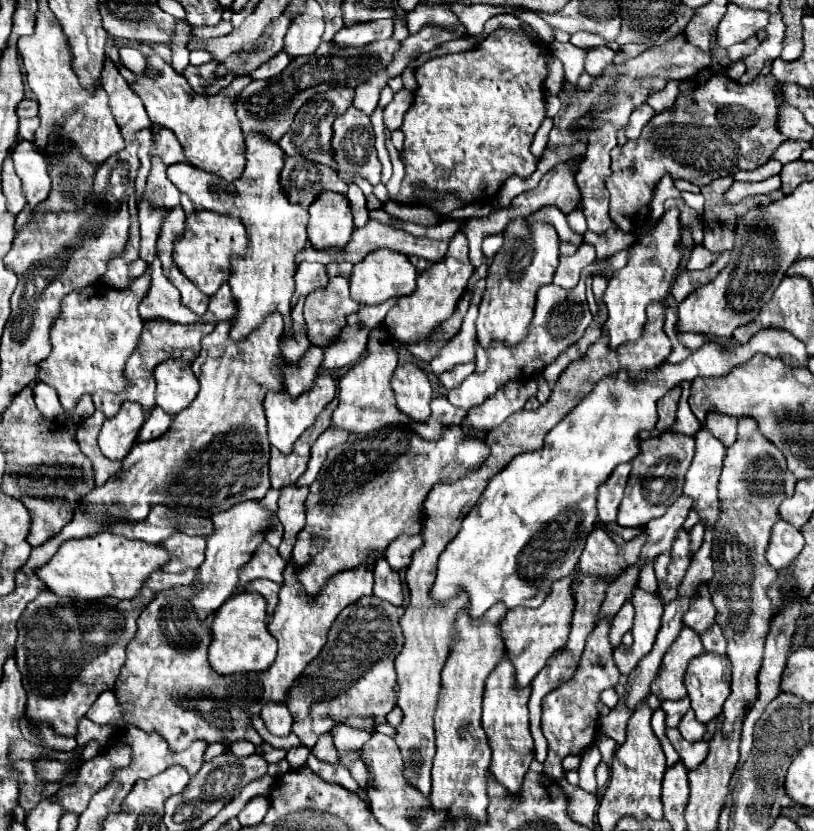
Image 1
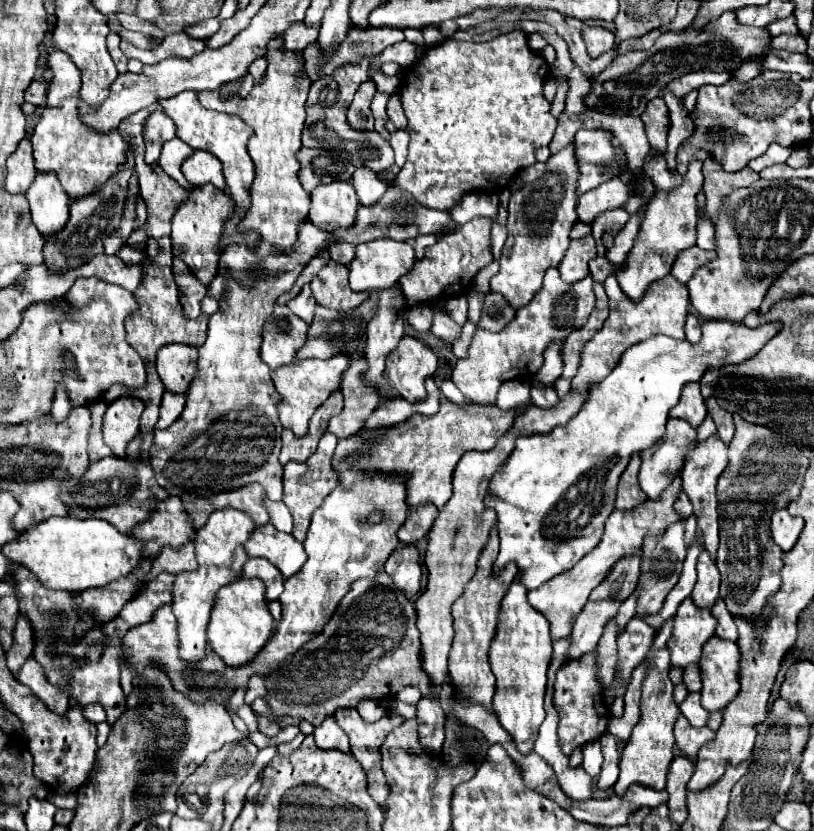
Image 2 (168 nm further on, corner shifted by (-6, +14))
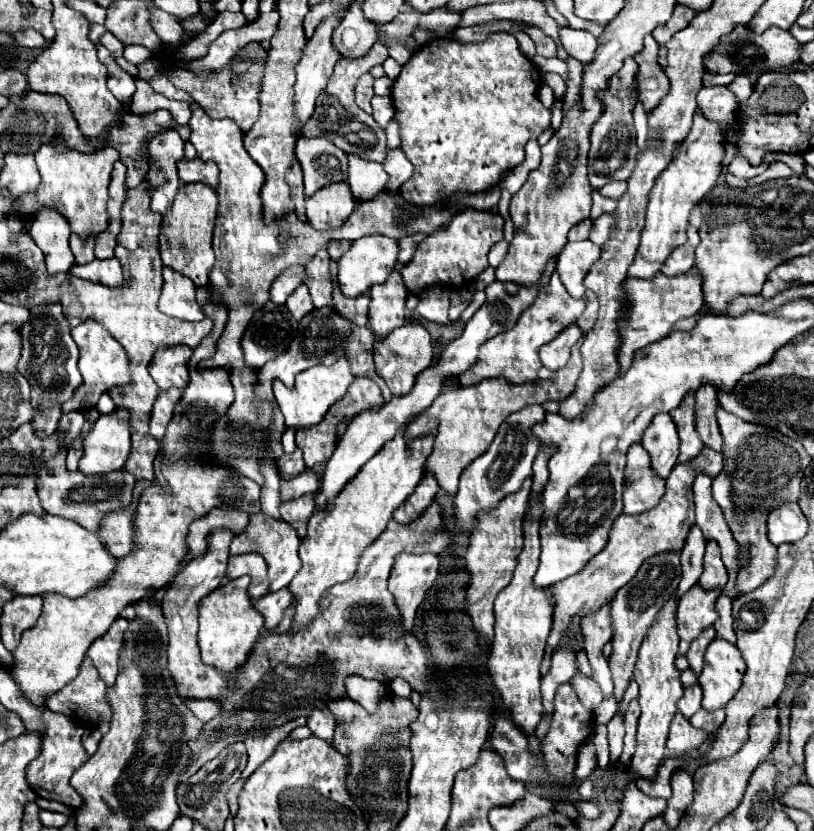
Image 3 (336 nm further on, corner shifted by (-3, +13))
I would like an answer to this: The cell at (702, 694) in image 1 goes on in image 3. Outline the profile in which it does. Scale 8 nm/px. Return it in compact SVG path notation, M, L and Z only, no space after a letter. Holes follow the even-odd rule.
M715 637L705 651L703 673L699 675L699 685L703 689L703 709L723 709L739 691L743 675L745 661L741 659L737 647Z

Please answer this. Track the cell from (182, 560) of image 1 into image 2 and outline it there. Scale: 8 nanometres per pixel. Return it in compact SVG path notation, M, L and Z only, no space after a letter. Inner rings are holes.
M178 496L156 500L154 512L132 532L132 538L144 544L142 554L160 554L164 546L178 548L180 544L194 540L194 536L196 530L182 510L182 502Z

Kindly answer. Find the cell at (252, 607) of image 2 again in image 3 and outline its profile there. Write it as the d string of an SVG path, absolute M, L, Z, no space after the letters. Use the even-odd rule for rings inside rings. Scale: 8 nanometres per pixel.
M249 577L233 579L215 591L211 591L199 607L199 649L203 663L223 671L225 675L233 675L249 657L255 641L259 639L265 619L253 607L249 599Z

